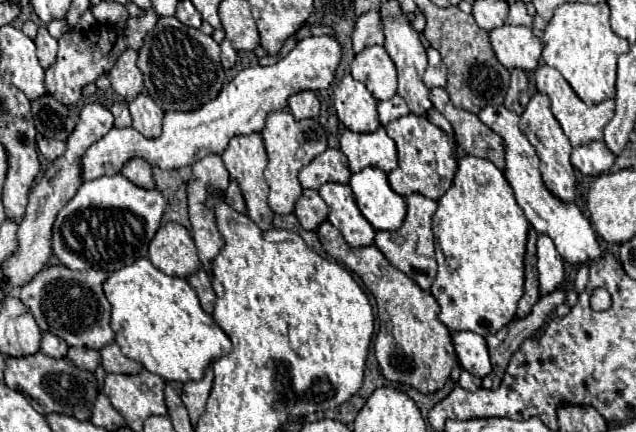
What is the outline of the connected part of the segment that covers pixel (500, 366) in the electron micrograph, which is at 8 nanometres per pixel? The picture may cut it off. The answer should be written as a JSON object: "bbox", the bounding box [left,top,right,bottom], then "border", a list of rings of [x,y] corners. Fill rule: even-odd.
{"bbox":[485,291,565,389],"border":[[[553,291],[549,295],[543,295],[535,303],[531,315],[527,315],[525,319],[513,319],[501,331],[485,337],[487,349],[489,349],[489,355],[491,355],[491,363],[493,363],[493,371],[489,375],[491,381],[493,381],[491,389],[499,387],[511,355],[521,347],[521,343],[527,337],[531,337],[537,329],[541,329],[541,325],[545,323],[549,313],[555,311],[555,307],[561,305],[563,301],[565,301],[565,291]]]}

